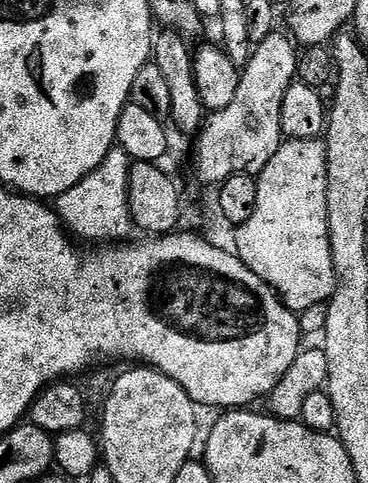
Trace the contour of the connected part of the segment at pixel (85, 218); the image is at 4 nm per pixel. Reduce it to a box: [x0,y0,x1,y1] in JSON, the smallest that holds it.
[54,147,133,243]

